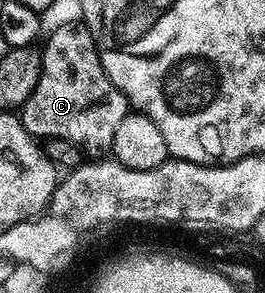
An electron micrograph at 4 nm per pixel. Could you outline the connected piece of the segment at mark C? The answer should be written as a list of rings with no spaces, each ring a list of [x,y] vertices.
[[[83,22],[60,24],[43,41],[38,86],[18,115],[33,138],[62,138],[77,144],[88,158],[104,158],[112,151],[114,130],[130,111],[128,99],[110,82],[94,38]]]

